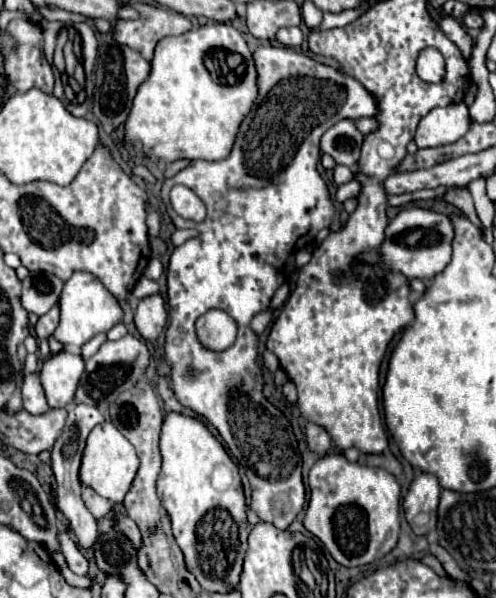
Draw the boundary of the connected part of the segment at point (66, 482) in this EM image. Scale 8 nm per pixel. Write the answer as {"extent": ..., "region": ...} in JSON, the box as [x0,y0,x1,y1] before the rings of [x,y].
{"extent":[51,405,105,549],"region":[[[69,405],[67,407],[67,423],[61,431],[61,437],[57,439],[55,447],[51,449],[51,467],[53,467],[53,473],[55,473],[55,479],[57,479],[57,509],[69,519],[71,523],[71,531],[77,535],[79,539],[79,545],[89,549],[93,547],[95,539],[97,539],[97,525],[95,525],[95,517],[87,511],[87,507],[83,505],[83,499],[81,499],[81,479],[79,479],[79,467],[81,467],[81,453],[85,451],[85,441],[91,433],[91,429],[95,425],[99,425],[101,421],[105,421],[103,413],[97,409],[97,407],[89,407],[89,405]]]}

